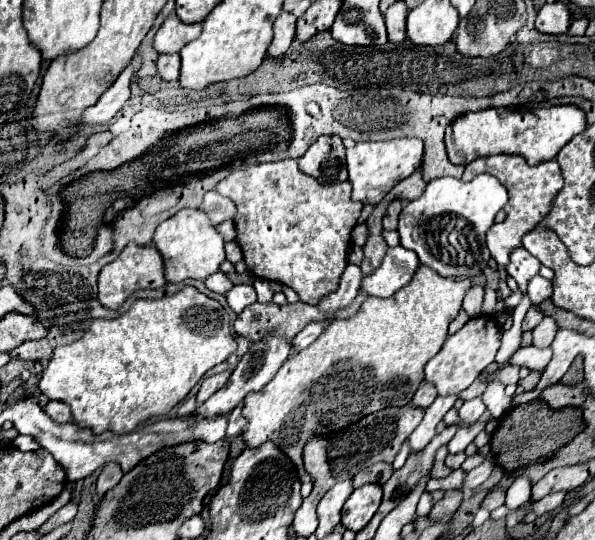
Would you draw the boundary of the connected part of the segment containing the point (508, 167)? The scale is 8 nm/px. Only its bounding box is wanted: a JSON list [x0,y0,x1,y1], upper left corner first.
[462,154,564,266]

